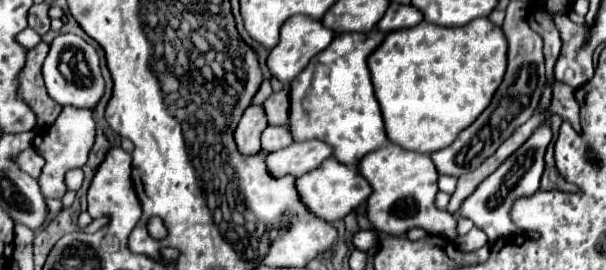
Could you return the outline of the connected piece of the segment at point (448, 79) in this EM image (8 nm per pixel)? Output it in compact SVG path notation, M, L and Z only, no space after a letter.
M484 17L462 27L440 27L422 21L416 27L388 33L384 43L368 59L374 93L382 109L388 139L404 149L420 153L434 153L448 147L460 135L460 131L472 125L490 105L506 73L506 53L508 41L502 27Z

